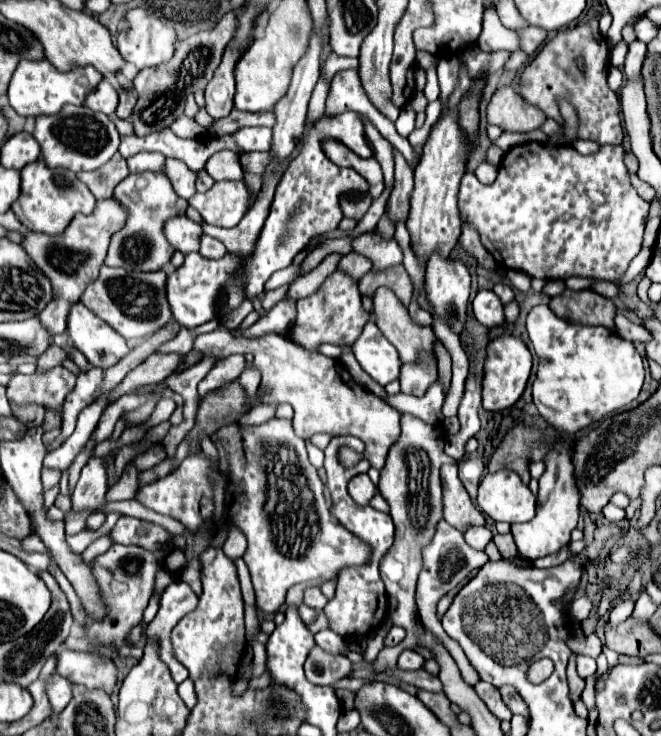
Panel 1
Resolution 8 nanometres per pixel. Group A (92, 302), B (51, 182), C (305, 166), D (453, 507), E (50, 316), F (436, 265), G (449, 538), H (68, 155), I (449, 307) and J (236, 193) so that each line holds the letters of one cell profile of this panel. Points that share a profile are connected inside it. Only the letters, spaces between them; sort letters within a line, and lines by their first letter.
A
B
C
D
E
F I
G
H
J

